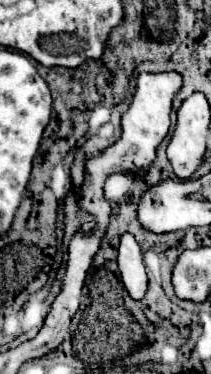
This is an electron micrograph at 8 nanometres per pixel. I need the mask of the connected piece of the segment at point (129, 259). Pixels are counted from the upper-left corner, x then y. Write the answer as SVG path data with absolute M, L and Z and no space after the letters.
M124 234L120 238L120 254L118 254L118 266L122 274L122 282L128 290L128 294L134 300L142 300L148 288L148 276L144 270L140 246L134 240L132 234Z

